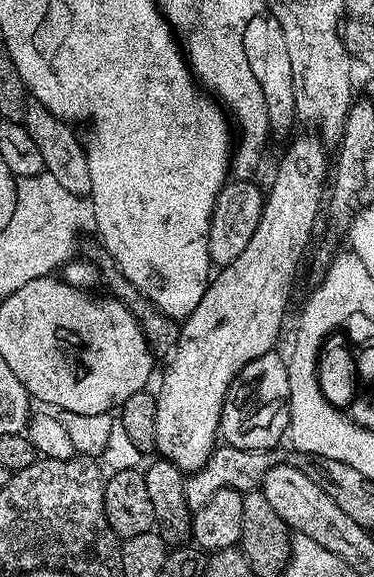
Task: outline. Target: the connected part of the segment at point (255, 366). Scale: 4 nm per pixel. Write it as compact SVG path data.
M271 352L252 360L234 377L222 405L220 438L240 449L273 450L290 428L290 371L285 357Z

